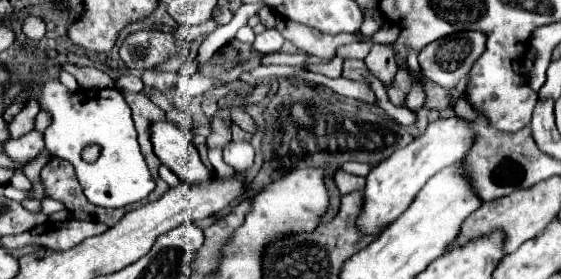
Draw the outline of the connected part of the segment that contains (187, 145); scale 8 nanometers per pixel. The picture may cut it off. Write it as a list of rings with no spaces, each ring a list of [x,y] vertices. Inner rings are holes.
[[[154,122],[150,126],[150,140],[160,162],[178,174],[180,180],[188,184],[204,184],[212,180],[212,172],[202,164],[192,138],[182,134],[172,122]]]

